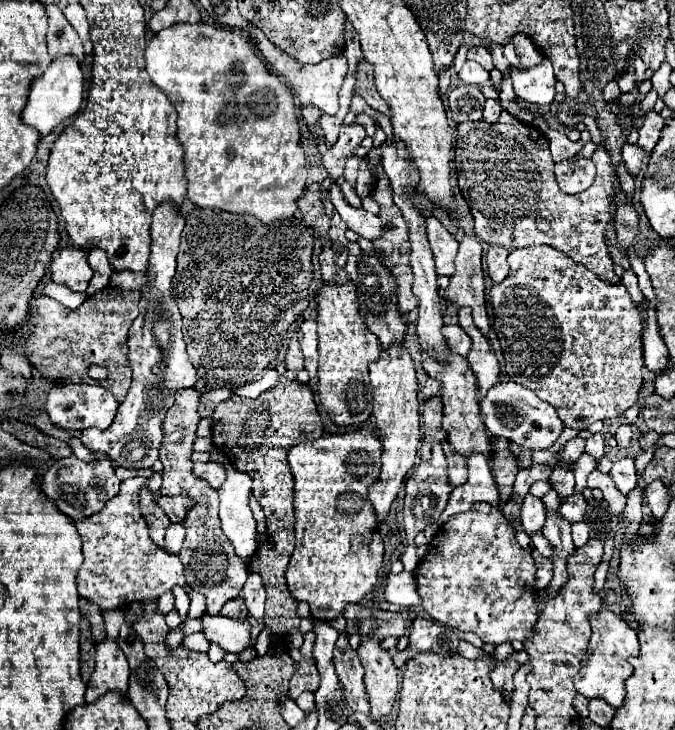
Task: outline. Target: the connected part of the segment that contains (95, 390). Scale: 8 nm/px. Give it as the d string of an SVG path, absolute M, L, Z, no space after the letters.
M54 385L52 391L48 393L46 401L46 413L50 415L52 423L60 429L66 431L80 431L86 427L98 427L98 429L108 429L114 421L114 415L118 411L118 401L112 397L108 389L102 385Z

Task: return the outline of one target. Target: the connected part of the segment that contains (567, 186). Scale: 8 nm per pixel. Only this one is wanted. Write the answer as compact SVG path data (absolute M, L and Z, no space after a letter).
M576 157L572 161L556 163L556 181L560 185L560 191L568 195L576 195L588 189L594 177L596 177L596 167L590 159Z

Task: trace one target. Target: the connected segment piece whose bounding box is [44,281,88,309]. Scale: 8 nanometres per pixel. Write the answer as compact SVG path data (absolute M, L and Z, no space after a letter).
M48 281L48 283L44 285L44 295L56 299L58 303L62 303L62 305L68 307L68 309L80 307L80 303L84 303L86 297L88 297L86 293L76 293L76 291L72 291L72 289L68 289L66 285L56 285L54 281Z

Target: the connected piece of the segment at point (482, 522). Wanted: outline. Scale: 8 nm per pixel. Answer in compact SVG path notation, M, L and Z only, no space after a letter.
M480 503L478 509L450 517L428 543L426 555L414 569L418 595L424 611L448 627L476 633L484 643L526 641L534 635L540 595L532 591L536 583L536 563L514 537L514 527L502 513Z

